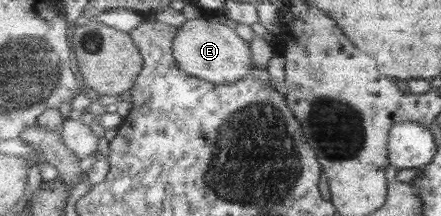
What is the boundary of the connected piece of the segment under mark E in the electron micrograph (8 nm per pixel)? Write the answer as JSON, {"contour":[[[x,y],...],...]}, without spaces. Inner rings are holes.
{"contour":[[[211,18],[189,19],[175,35],[172,47],[178,66],[197,78],[214,83],[234,83],[246,77],[253,69],[251,44],[245,42],[229,22],[213,22]]]}

